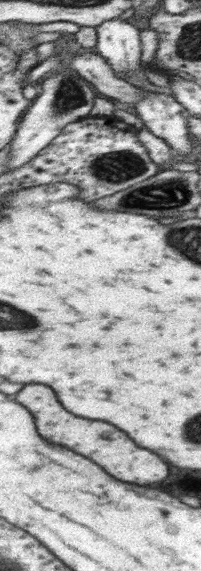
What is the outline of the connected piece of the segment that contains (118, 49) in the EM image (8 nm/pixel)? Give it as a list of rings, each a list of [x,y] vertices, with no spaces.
[[[113,19],[98,27],[97,52],[112,64],[116,75],[130,76],[134,71],[144,70],[142,62],[143,43],[141,30],[127,20]]]

